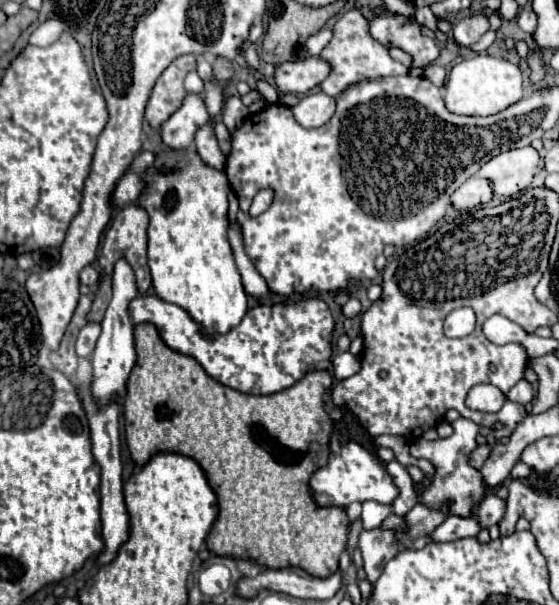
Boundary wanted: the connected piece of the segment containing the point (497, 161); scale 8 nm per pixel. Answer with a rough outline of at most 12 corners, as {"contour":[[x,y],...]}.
{"contour":[[527,146],[485,162],[477,174],[509,200],[531,184],[539,154]]}

